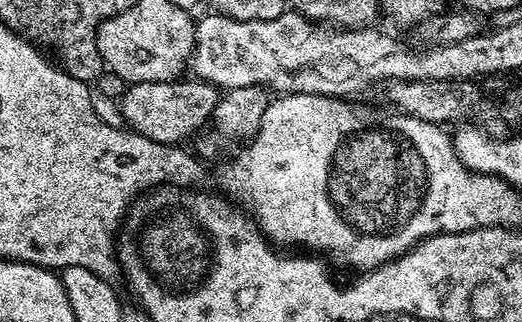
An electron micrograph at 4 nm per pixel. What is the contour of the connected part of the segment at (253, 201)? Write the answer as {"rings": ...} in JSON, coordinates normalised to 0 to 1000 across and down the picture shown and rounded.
{"rings":[[[556,286],[517,307],[504,379],[496,379],[496,404],[464,457],[471,460],[448,491],[446,509],[433,516],[431,584],[448,609],[444,618],[481,665],[502,733],[525,761],[563,758],[569,767],[563,773],[598,776],[607,789],[653,783],[653,807],[665,829],[705,839],[724,832],[743,807],[759,807],[797,770],[808,745],[839,730],[837,696],[753,708],[753,733],[745,733],[745,708],[722,733],[722,720],[715,720],[715,696],[669,696],[676,671],[661,671],[661,658],[653,658],[653,646],[669,634],[669,596],[653,584],[653,559],[630,559],[630,497],[638,497],[638,472],[646,472],[646,435],[653,435],[653,422],[669,422],[669,398],[676,398],[676,348],[661,335],[667,317],[661,304],[586,286]]]}

